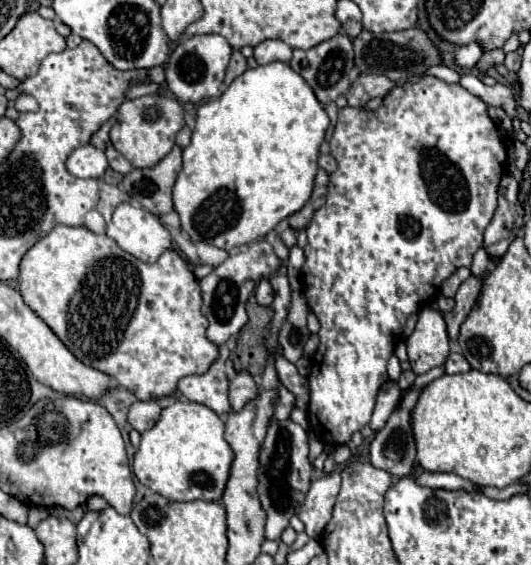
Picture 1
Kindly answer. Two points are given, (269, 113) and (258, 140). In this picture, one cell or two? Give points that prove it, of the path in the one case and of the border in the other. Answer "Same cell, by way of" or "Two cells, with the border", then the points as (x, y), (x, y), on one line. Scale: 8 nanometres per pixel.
Same cell, by way of (259, 127)

